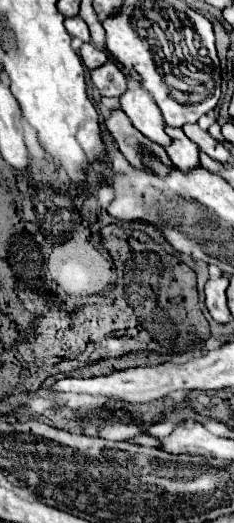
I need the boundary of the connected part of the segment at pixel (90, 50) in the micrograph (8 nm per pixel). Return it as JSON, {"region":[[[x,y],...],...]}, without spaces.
{"region":[[[84,43],[80,49],[80,59],[92,71],[92,69],[104,65],[108,61],[108,55],[102,49],[98,49],[94,43]]]}

